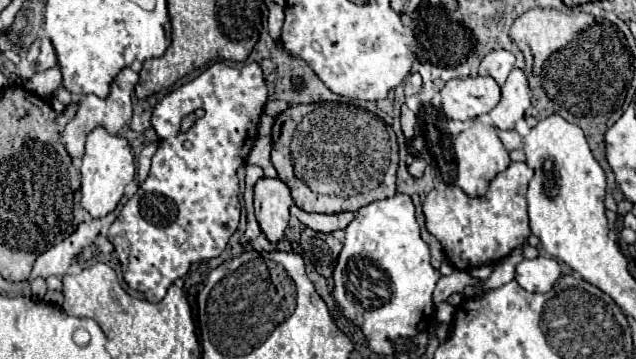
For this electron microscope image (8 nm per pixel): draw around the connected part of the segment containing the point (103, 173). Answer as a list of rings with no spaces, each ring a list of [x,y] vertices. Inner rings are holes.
[[[103,127],[93,129],[87,135],[83,165],[81,165],[81,205],[91,213],[91,217],[101,219],[109,215],[123,197],[125,185],[133,181],[135,175],[135,159],[127,139],[119,135],[107,133]]]

